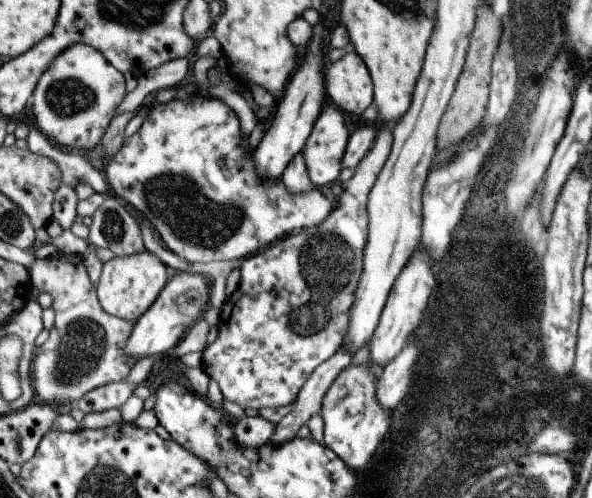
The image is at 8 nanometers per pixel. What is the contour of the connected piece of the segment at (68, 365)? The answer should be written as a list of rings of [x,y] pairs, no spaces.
[[[58,254],[49,259],[38,259],[31,267],[33,284],[40,291],[53,295],[53,309],[57,313],[54,327],[50,330],[48,340],[36,349],[33,368],[34,386],[38,400],[55,406],[74,404],[87,392],[111,382],[122,382],[129,377],[135,361],[127,355],[125,347],[135,329],[133,323],[111,315],[103,309],[98,299],[96,284],[91,281],[83,255]]]

